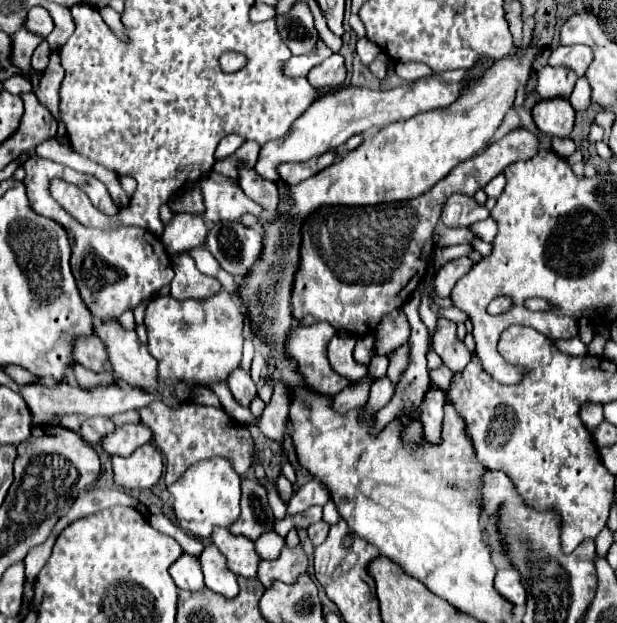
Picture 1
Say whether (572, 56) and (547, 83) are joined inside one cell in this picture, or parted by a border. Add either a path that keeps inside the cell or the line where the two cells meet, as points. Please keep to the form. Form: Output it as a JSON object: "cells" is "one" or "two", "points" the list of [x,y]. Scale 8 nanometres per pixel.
{"cells":"two","points":[[548,65],[553,67],[565,66],[566,68],[573,70],[573,72],[575,72],[575,74],[577,74],[577,76],[579,77]]}

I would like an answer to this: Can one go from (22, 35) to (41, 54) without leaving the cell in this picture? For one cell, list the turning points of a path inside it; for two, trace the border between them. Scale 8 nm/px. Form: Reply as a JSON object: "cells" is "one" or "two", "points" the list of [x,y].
{"cells":"two","points":[[41,43],[33,51],[31,57],[31,66],[32,69],[37,73],[42,73]]}

